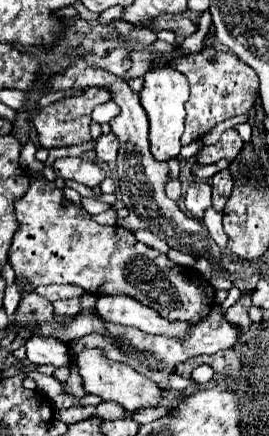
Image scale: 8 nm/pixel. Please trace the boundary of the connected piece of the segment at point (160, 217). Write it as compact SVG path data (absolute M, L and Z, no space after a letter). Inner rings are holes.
M75 54L71 58L71 66L67 70L63 70L61 74L49 78L45 88L49 88L49 92L55 92L55 90L67 90L67 88L89 88L89 84L111 86L111 98L121 106L121 114L117 118L113 118L109 124L121 144L119 154L117 154L117 174L121 180L121 184L119 184L121 200L125 202L129 216L125 220L119 220L117 224L129 232L137 232L137 228L151 230L157 238L165 240L169 248L175 248L175 250L181 250L181 252L193 254L193 256L209 256L211 262L221 264L219 262L219 246L209 236L207 228L199 220L189 218L183 210L179 210L179 206L173 200L167 198L165 182L169 176L169 166L157 164L153 160L153 156L149 152L149 138L147 138L149 118L145 116L145 110L141 108L139 96L129 90L127 82L123 82L121 78L109 76L109 72L97 72L95 68L89 68L89 64L85 64L85 58L81 54Z

